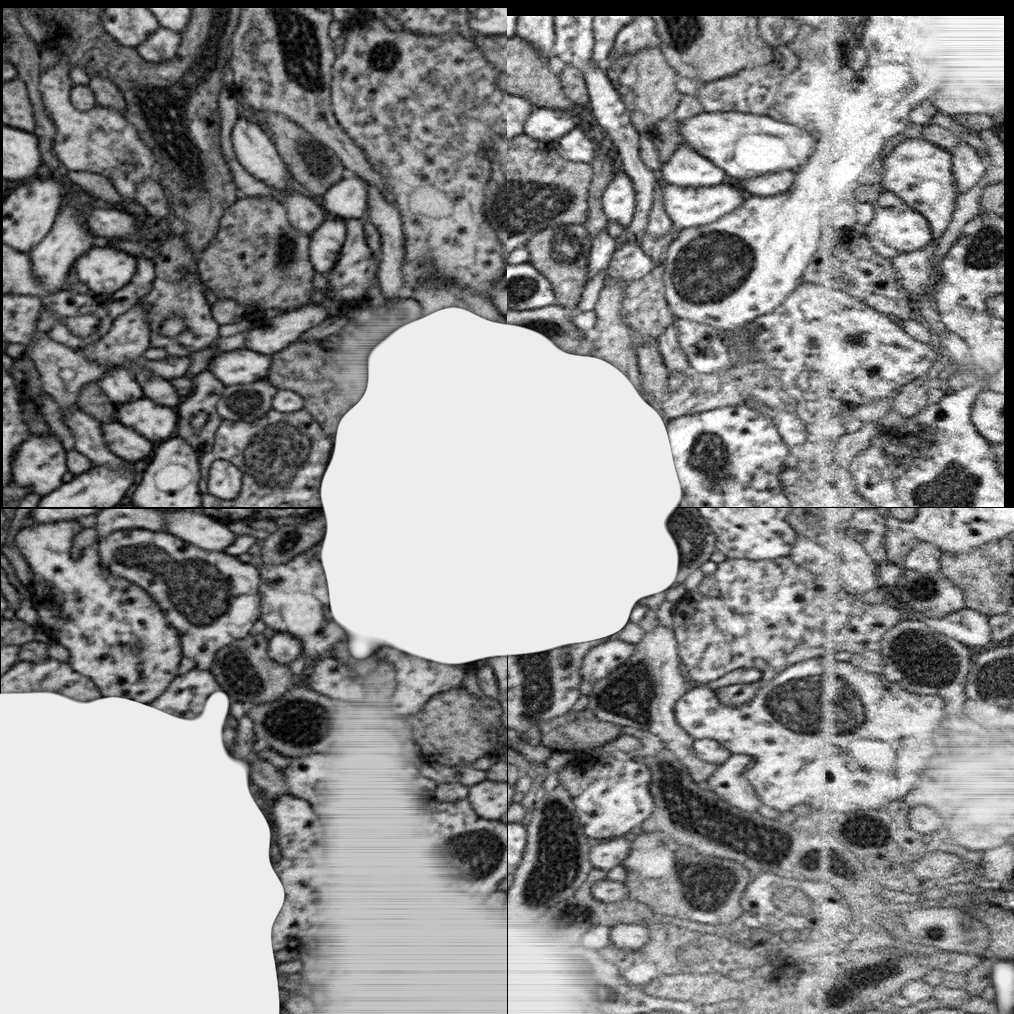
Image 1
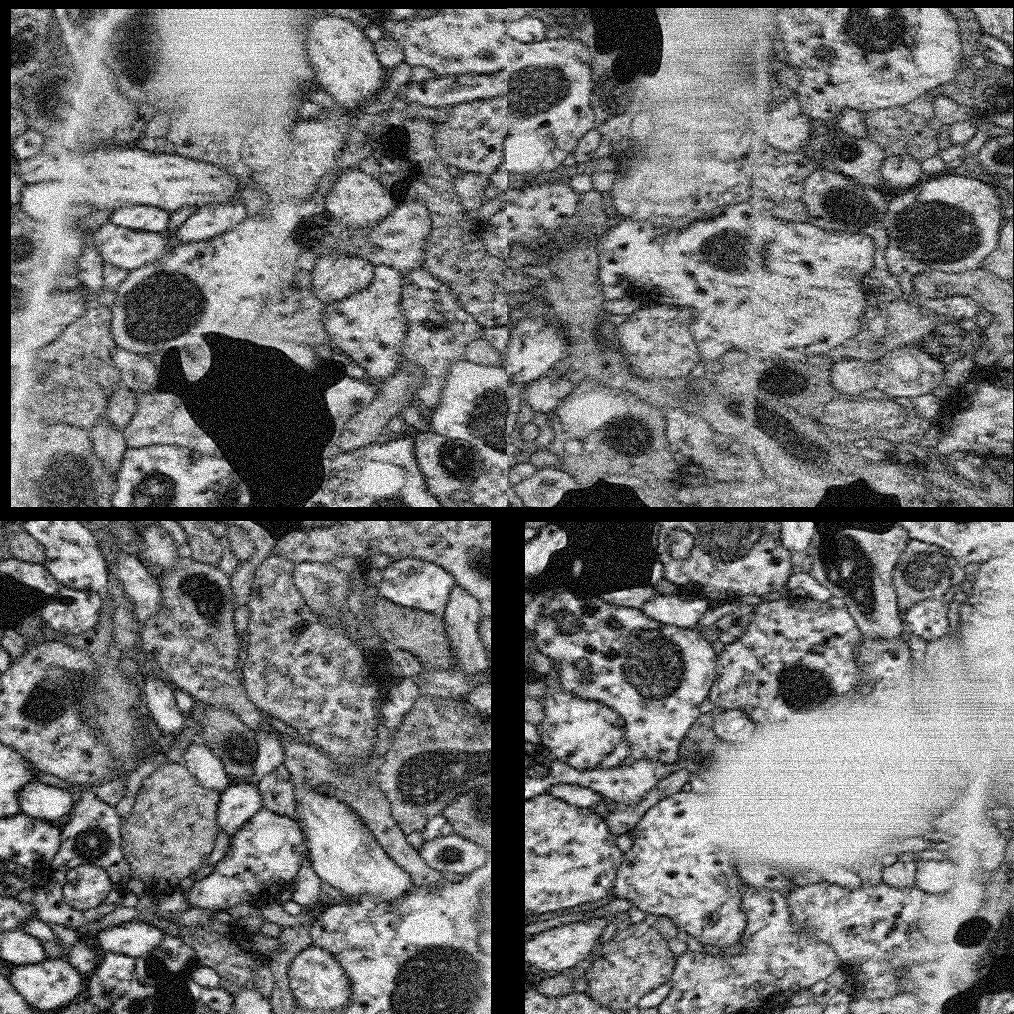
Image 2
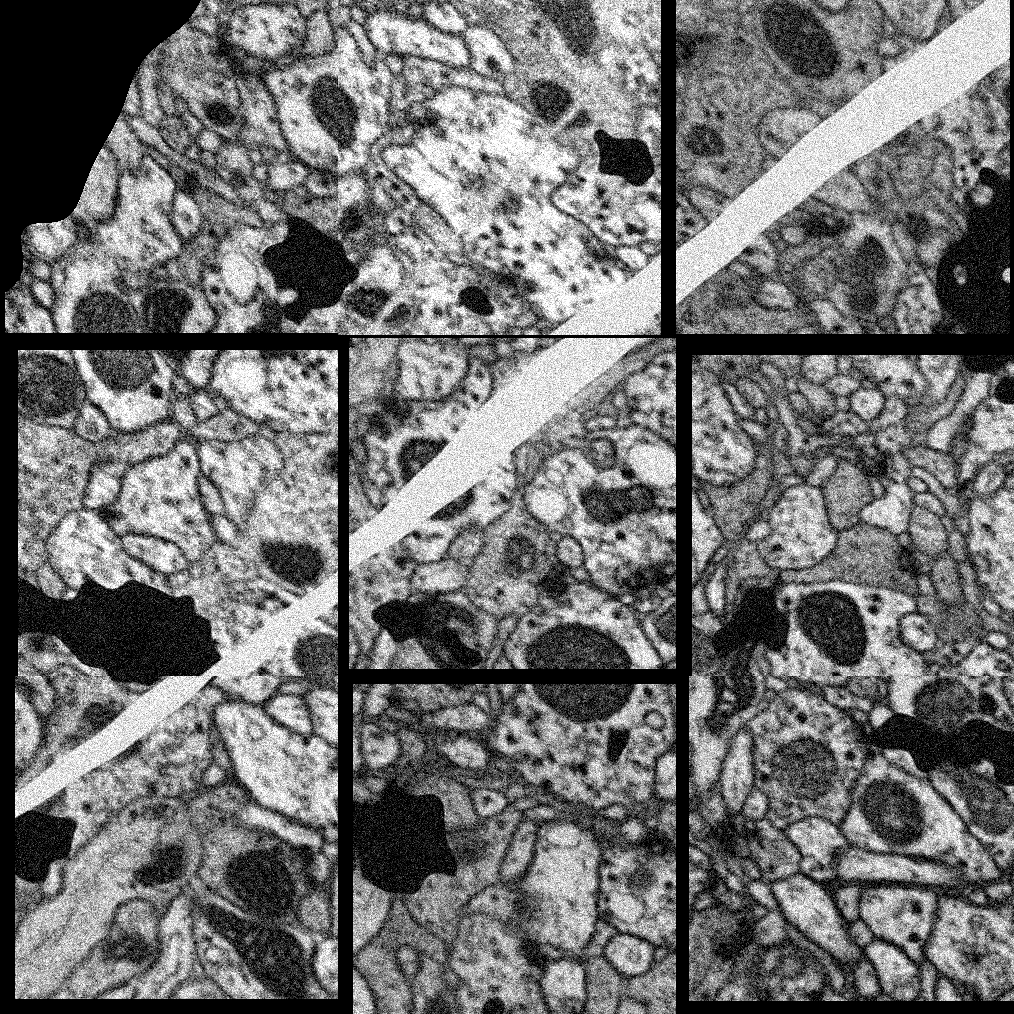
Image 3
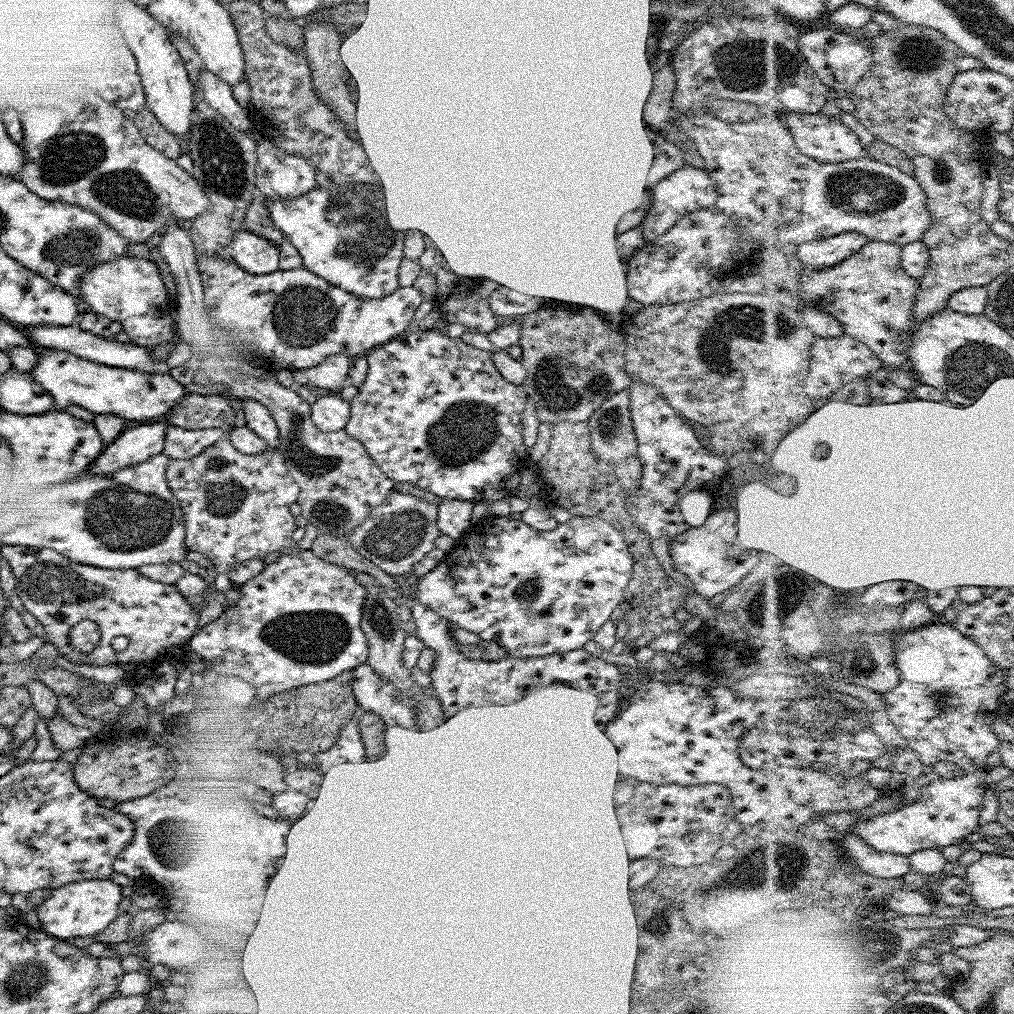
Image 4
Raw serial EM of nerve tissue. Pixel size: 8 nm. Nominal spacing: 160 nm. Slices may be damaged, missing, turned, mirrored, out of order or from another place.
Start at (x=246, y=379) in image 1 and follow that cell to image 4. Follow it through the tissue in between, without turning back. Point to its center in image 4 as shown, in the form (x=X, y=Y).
(x=135, y=395)

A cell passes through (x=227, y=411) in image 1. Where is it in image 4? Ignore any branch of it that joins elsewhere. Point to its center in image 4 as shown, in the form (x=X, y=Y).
(x=194, y=412)

